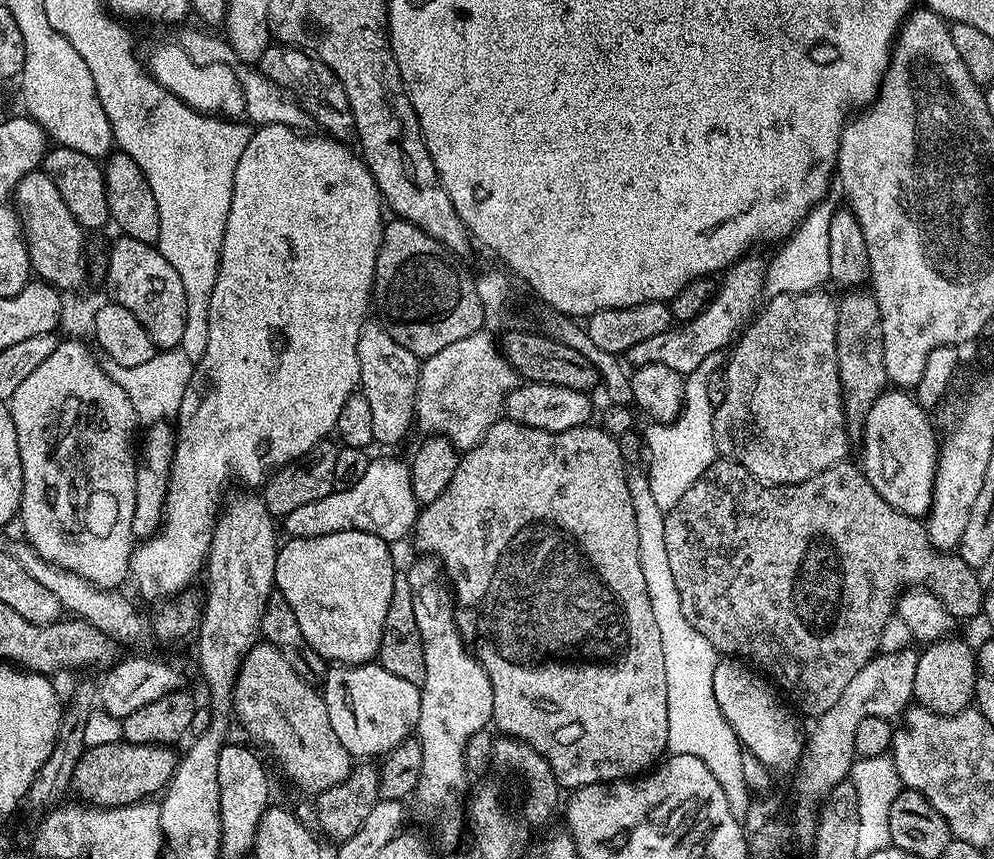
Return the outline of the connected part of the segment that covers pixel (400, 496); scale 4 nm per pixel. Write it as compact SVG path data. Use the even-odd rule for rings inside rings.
M369 459L366 474L348 488L333 490L318 502L306 502L283 517L282 528L292 538L314 538L335 532L369 532L389 542L400 540L413 531L418 505L412 493L412 473L400 460Z

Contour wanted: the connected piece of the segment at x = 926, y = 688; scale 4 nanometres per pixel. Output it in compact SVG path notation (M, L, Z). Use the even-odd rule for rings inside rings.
M935 640L920 652L918 670L914 670L912 700L919 707L939 716L953 716L965 711L976 694L976 653L964 640Z

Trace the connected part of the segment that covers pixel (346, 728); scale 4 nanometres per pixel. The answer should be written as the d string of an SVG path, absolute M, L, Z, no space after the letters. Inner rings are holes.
M378 662L355 666L332 666L322 685L330 726L338 734L338 742L346 746L353 758L383 758L398 742L416 732L420 720L420 689L397 678Z

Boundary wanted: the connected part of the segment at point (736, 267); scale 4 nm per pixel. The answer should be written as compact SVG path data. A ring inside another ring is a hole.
M749 254L743 260L736 261L724 269L712 301L705 306L702 314L698 314L692 320L677 323L662 334L654 334L654 338L646 338L646 342L638 342L638 346L630 346L630 350L626 353L627 363L633 369L647 364L661 364L670 366L670 370L687 374L697 369L706 359L706 354L724 352L737 339L738 333L757 311L756 299L764 296L765 271L765 261L760 261L755 254Z

